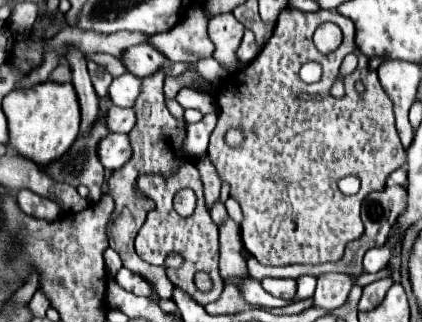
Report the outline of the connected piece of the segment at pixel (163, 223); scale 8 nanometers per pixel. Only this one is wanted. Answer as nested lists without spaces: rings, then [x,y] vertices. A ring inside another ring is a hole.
[[[185,163],[181,167],[181,171],[177,171],[177,175],[173,175],[173,179],[161,179],[159,175],[141,175],[137,179],[137,187],[149,197],[155,201],[155,209],[149,211],[147,215],[147,221],[145,225],[141,227],[137,239],[135,239],[135,251],[137,255],[151,263],[151,265],[165,265],[165,259],[169,253],[179,253],[183,257],[183,265],[179,269],[171,269],[171,267],[165,267],[167,271],[167,277],[173,285],[181,287],[183,291],[187,291],[199,305],[207,305],[211,301],[215,301],[221,291],[223,291],[223,279],[219,275],[219,245],[217,245],[217,227],[215,223],[211,221],[209,217],[209,211],[205,209],[205,199],[203,199],[203,183],[201,183],[201,177],[197,175],[197,167],[191,165],[191,163]],[[181,189],[193,189],[195,195],[197,195],[197,207],[195,207],[195,213],[187,219],[179,217],[173,209],[173,195]],[[197,271],[205,271],[209,273],[211,277],[211,291],[199,291],[193,283],[193,277]]]

